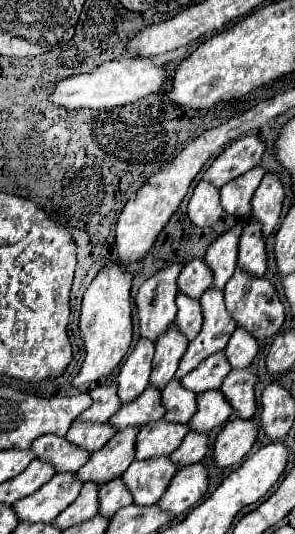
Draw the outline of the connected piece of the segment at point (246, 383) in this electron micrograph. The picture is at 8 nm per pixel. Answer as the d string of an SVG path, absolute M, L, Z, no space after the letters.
M233 369L223 385L221 393L225 395L227 403L233 407L235 417L253 417L255 413L255 373L249 369Z

